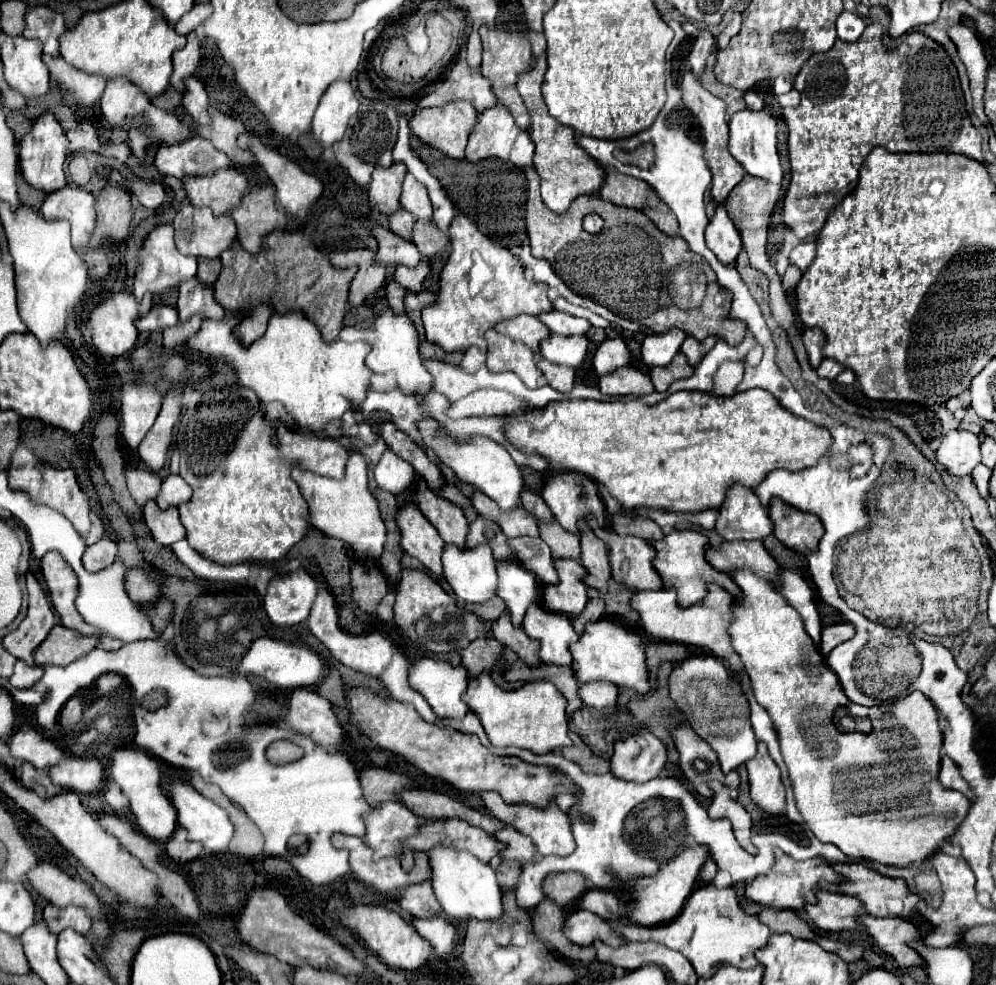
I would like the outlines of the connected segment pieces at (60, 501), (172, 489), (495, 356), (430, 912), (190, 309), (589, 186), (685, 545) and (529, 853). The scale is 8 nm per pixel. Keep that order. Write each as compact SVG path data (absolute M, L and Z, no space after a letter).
M18 446L14 452L12 452L12 458L10 458L10 466L6 470L8 474L8 482L14 490L22 488L24 492L30 492L30 496L34 496L34 502L36 504L44 504L48 508L54 508L56 512L64 514L72 526L78 530L78 534L86 536L88 530L90 530L90 506L88 506L88 496L80 490L78 482L76 482L76 476L72 470L56 470L56 468L50 468L46 464L42 464L28 448L24 446Z
M168 476L162 482L160 488L160 496L156 500L156 504L160 506L160 510L166 510L170 506L180 506L184 502L188 502L192 498L192 488L180 478L180 476Z
M496 330L486 332L488 342L488 360L486 366L490 372L514 372L528 388L538 388L542 382L542 372L536 368L534 354L522 344L510 340L508 336L498 334Z
M428 880L406 888L400 896L400 906L414 918L436 918L442 914L438 898L434 896L432 884Z
M198 278L190 280L190 284L182 284L178 294L178 314L180 322L188 322L192 316L200 316L202 320L224 318L224 310L216 304L212 288L202 286Z
M542 54L530 68L530 72L522 74L518 80L518 92L524 98L524 104L530 112L530 136L532 142L536 144L536 156L534 156L534 168L540 176L540 186L542 186L542 200L544 204L556 212L564 214L568 212L570 204L582 196L582 194L596 194L604 182L606 182L606 170L604 166L594 160L590 154L586 154L582 148L576 144L574 130L560 124L548 114L544 96L542 96L542 84L544 84L544 74L546 74L546 56Z
M674 530L670 536L664 536L662 544L652 544L656 548L656 558L654 558L654 568L662 576L662 584L666 590L674 590L678 596L678 604L688 608L694 604L700 604L706 594L710 584L718 584L726 592L736 592L736 584L730 574L722 574L716 568L710 566L706 560L706 546L708 538L700 532L694 530Z
M504 826L502 832L498 832L498 842L504 844L502 848L502 858L504 860L514 860L514 862L532 862L536 858L536 846L528 836L518 832L516 828Z

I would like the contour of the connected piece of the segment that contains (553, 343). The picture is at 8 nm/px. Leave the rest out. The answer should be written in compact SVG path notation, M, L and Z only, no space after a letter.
M550 336L546 344L542 344L542 356L552 364L580 368L586 360L588 338L586 336Z

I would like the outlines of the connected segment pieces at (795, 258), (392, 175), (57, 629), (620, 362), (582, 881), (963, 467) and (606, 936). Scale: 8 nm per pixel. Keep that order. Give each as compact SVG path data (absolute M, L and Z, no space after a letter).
M802 242L798 244L792 252L790 252L790 262L796 264L798 268L802 268L802 272L806 272L806 268L810 266L810 262L816 256L816 246L814 242Z
M392 164L390 168L376 168L368 198L382 214L394 214L400 208L400 192L406 176L404 164Z
M56 624L50 630L48 638L34 650L34 662L40 666L48 666L48 664L66 666L86 656L96 646L98 646L96 636L82 636L70 628Z
M620 338L604 340L594 354L594 370L600 378L608 376L610 372L616 372L618 368L628 366L628 362L630 362L630 352Z
M560 872L546 878L546 896L552 898L558 906L576 904L588 890L588 880L580 872Z
M954 430L944 436L936 454L938 462L954 476L966 476L980 464L980 436L968 430Z
M588 910L572 912L566 920L564 932L570 942L582 944L582 946L590 946L590 944L594 944L594 940L602 940L610 946L626 944L626 938L620 936L616 930L612 930L604 918L596 916L594 912L588 912Z

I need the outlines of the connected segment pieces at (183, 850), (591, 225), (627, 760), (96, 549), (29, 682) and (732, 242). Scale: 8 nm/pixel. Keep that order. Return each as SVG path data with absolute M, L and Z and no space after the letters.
M178 828L178 830L174 832L174 836L168 840L166 852L168 852L168 856L170 856L172 860L176 860L176 862L190 862L190 860L194 860L194 858L200 856L202 846L190 842L190 840L186 838L186 830L184 830L184 828Z
M588 214L588 216L584 218L584 230L590 232L590 234L598 234L598 232L602 230L602 226L604 226L604 222L602 222L602 218L596 216L596 214Z
M644 730L632 734L624 742L614 746L614 756L610 760L612 774L624 780L648 782L658 778L668 760L668 750L660 738Z
M102 538L96 544L88 546L84 556L82 556L82 564L86 570L96 572L102 570L106 566L110 566L116 560L116 552L118 552L118 544L112 538Z
M18 660L16 668L14 668L14 674L10 676L10 684L14 688L30 688L30 686L34 686L42 678L42 674L44 674L42 668L38 668L38 666L30 668L22 660Z
M724 204L718 206L714 216L710 218L704 238L706 238L706 246L718 256L718 260L722 260L724 264L730 264L736 260L742 248L742 238L740 238L740 232L734 228Z

